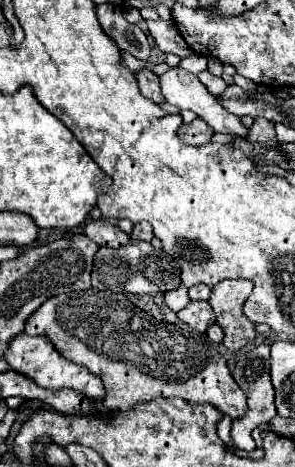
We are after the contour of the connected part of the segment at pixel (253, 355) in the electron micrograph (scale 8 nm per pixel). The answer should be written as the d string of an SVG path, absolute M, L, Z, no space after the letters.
M257 345L255 349L243 353L237 359L237 365L233 369L233 379L237 381L237 385L247 395L247 413L241 419L233 419L231 439L233 439L233 445L237 449L253 451L255 449L255 441L251 437L251 431L255 427L259 427L259 425L269 423L277 415L275 403L273 403L273 385L271 385L271 377L269 377L269 345Z

